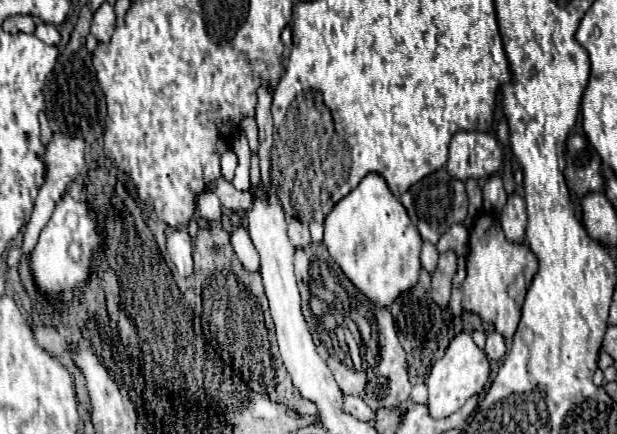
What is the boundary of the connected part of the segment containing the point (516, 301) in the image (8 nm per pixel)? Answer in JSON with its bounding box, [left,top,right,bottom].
[463,216,537,342]

